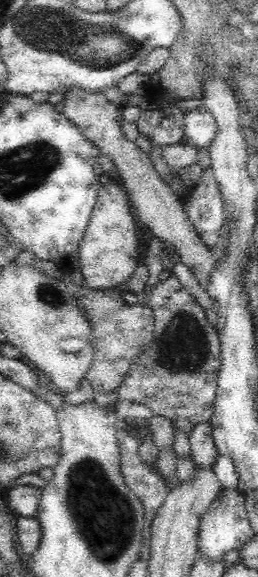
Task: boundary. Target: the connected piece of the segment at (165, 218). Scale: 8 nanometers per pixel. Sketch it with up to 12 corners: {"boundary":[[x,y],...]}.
{"boundary":[[70,87],[63,114],[112,159],[136,220],[205,289],[214,256],[182,198],[122,131],[119,103]]}

